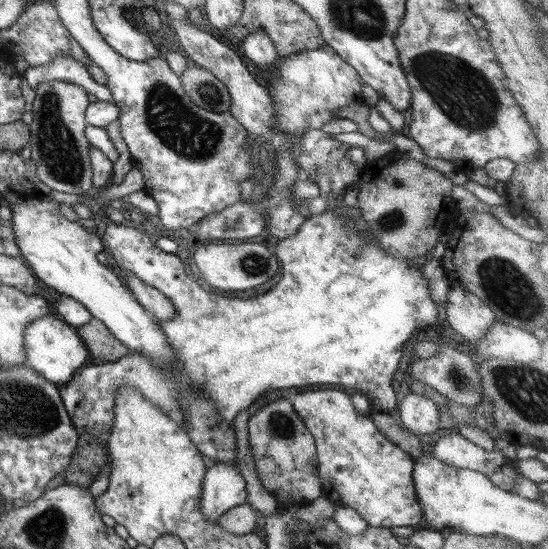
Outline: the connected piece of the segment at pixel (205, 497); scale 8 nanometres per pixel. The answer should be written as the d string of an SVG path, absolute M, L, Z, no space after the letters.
M221 463L208 468L202 482L200 512L212 524L230 508L242 506L248 498L245 479L239 470Z

